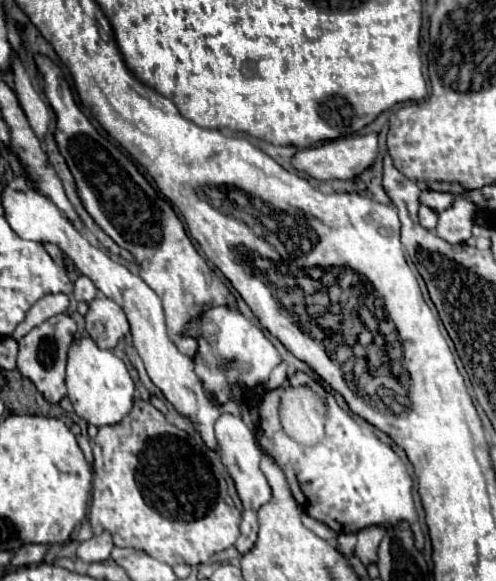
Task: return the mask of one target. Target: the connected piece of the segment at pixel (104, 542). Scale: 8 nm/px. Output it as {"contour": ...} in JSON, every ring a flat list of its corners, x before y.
{"contour":[[103,532,99,536,93,536,87,542,81,542,81,546,77,548,77,556,83,562,87,562,87,564,91,564,91,562,103,562,103,560,107,560,111,556,113,548,115,548,115,544,113,544,109,532]]}

